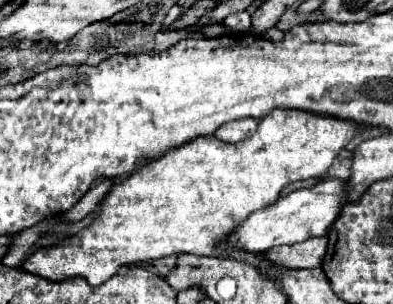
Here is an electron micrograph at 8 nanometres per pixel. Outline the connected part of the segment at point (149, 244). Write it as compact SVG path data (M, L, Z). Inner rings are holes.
M275 109L259 121L259 129L255 131L255 135L247 137L241 143L227 145L215 137L199 137L191 143L185 143L185 147L177 147L169 151L169 155L151 161L131 177L113 183L113 187L103 197L95 223L91 223L91 227L77 231L71 239L67 239L67 243L59 243L59 247L33 251L31 257L21 265L21 269L51 281L63 281L65 277L83 277L87 279L87 283L99 285L115 275L119 265L151 261L179 253L223 257L219 255L217 245L227 239L227 235L231 235L237 223L247 219L247 215L251 215L253 211L275 203L287 183L323 177L333 159L339 155L339 151L345 149L345 145L355 137L357 131L359 127L355 123L347 123L343 119L327 119L295 109Z

